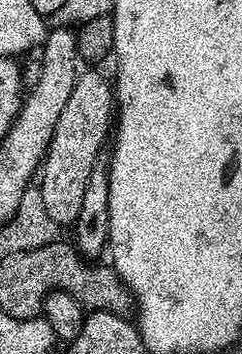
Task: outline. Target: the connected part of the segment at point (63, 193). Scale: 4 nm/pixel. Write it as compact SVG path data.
M86 68L79 73L76 88L72 88L72 96L68 96L68 104L64 104L60 120L56 120L56 132L46 150L46 160L40 167L44 208L62 228L69 227L76 216L80 216L80 203L88 176L92 176L92 168L104 152L105 146L102 145L105 142L107 145L116 118L115 87L111 79L109 82L104 75L94 70L97 69Z

